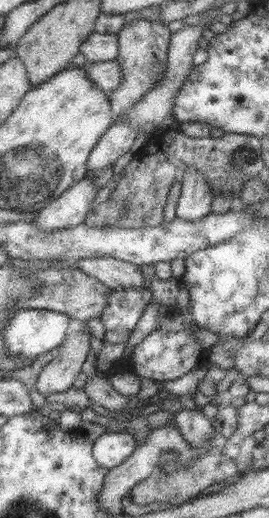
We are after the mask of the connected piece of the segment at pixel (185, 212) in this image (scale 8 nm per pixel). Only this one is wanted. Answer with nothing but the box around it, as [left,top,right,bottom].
[175,167,215,221]

